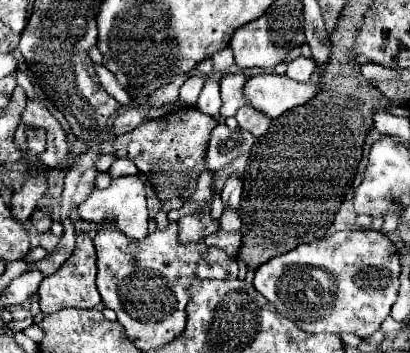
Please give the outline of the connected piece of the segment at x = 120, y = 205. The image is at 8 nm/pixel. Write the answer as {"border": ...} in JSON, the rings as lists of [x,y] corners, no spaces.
{"border":[[[120,176],[112,178],[110,186],[100,190],[94,188],[90,196],[77,207],[78,214],[82,220],[99,223],[104,222],[106,218],[114,220],[120,232],[124,232],[132,240],[142,240],[148,234],[148,210],[146,210],[146,192],[144,184],[138,176]]]}

